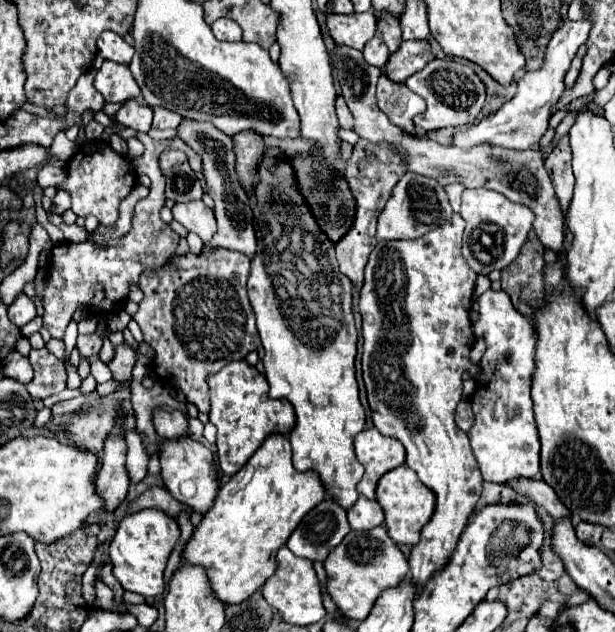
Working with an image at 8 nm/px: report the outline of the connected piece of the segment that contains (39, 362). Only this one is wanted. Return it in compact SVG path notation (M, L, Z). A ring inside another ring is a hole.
M47 348L31 350L29 362L35 370L33 380L27 384L29 394L35 400L45 400L67 388L67 372L61 360L57 360Z

